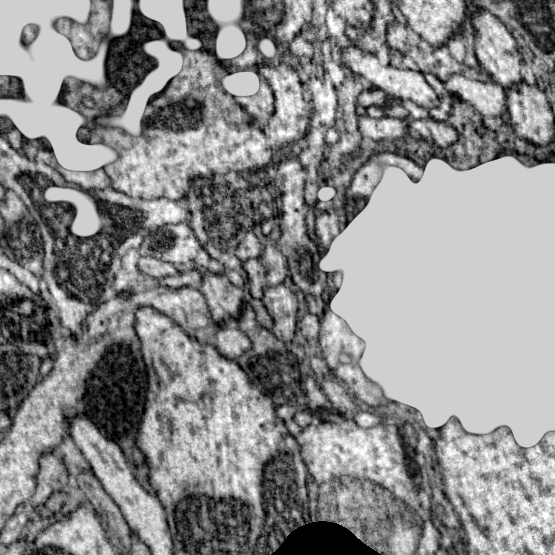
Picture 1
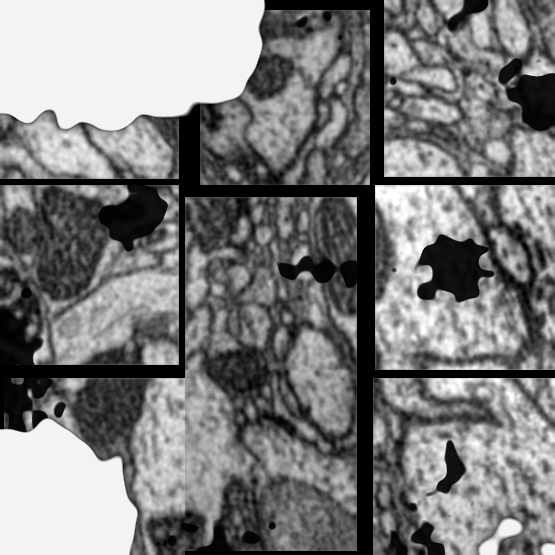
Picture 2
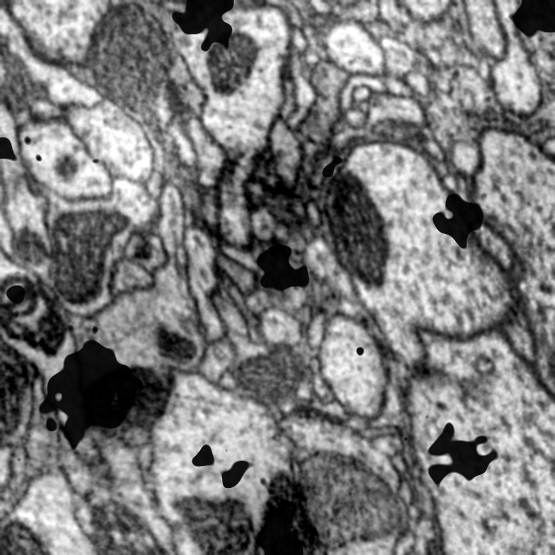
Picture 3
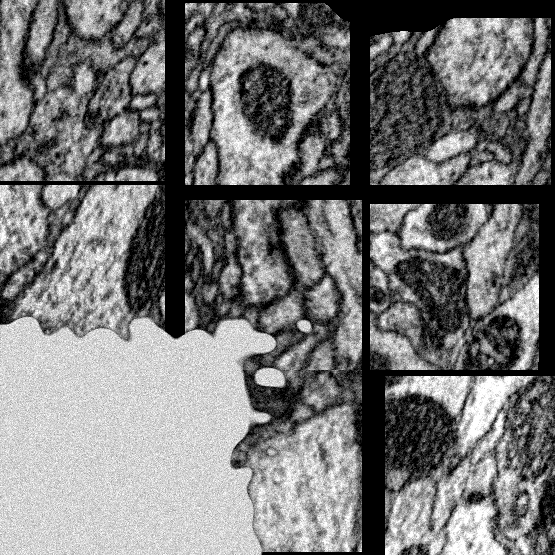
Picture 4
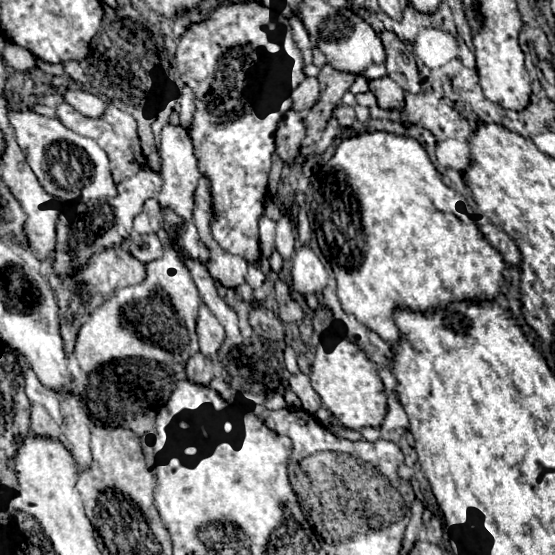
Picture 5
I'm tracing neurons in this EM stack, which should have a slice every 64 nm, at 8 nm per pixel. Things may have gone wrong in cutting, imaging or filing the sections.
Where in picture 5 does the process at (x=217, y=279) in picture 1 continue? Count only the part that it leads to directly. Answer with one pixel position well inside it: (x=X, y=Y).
(x=200, y=370)

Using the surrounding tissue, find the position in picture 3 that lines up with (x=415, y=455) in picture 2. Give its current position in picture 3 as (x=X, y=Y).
(x=428, y=424)

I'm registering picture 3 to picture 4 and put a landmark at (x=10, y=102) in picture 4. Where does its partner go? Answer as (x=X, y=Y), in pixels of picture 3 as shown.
(x=510, y=71)

